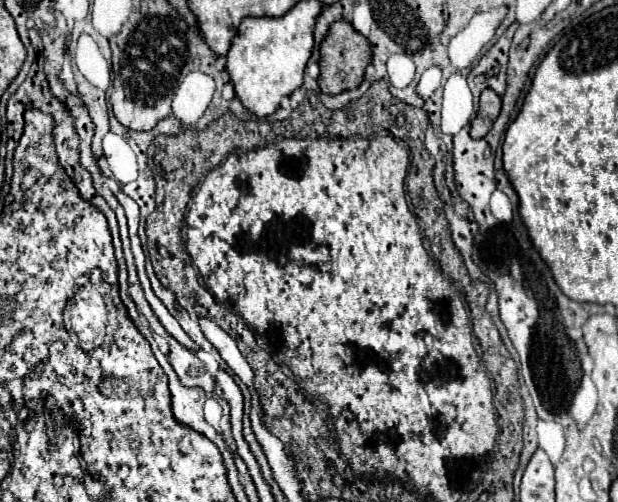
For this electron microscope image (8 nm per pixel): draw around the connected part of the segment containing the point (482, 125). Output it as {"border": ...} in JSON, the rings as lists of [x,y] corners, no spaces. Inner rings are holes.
{"border":[[[485,88],[479,98],[479,112],[471,122],[471,132],[469,132],[471,138],[483,138],[491,130],[499,110],[501,110],[501,98],[493,90]]]}

